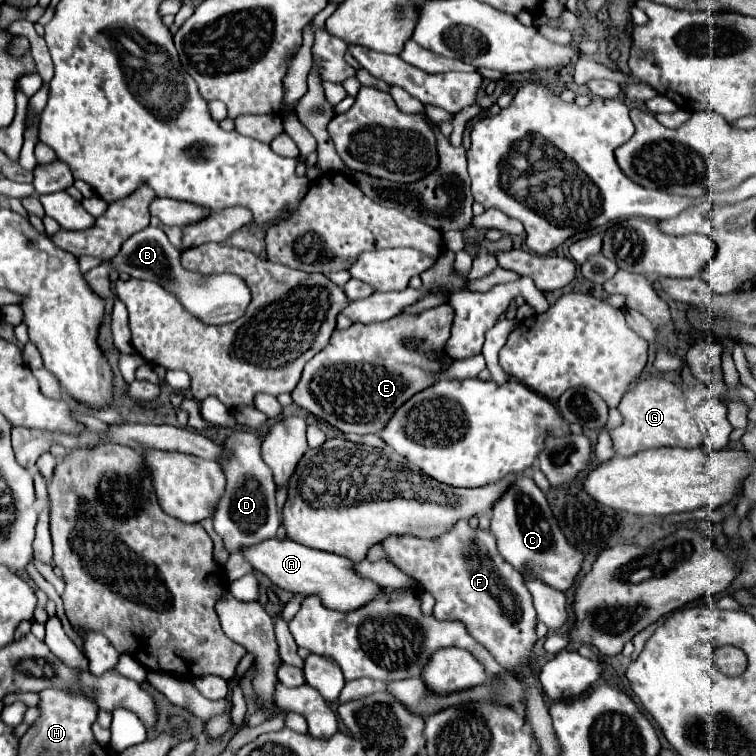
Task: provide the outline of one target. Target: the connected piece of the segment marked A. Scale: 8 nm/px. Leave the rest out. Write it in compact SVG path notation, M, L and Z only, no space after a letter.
M269 538L263 540L261 544L253 544L253 548L241 548L241 556L261 574L265 574L273 584L279 588L285 588L289 592L299 592L305 596L319 594L323 604L333 610L349 612L365 606L367 602L375 600L381 592L381 586L375 584L369 578L357 576L351 568L351 560L345 560L337 554L307 548L303 544L297 544L289 538L279 540L279 538Z

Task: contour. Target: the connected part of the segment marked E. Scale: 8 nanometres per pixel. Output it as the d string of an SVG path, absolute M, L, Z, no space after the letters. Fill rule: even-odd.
M441 304L429 310L423 310L415 316L397 316L387 322L373 322L373 324L351 324L347 330L333 332L329 344L317 352L303 368L303 376L297 384L297 388L291 392L291 398L297 406L309 410L317 418L323 418L325 422L333 424L341 432L347 434L377 434L385 422L391 418L391 414L413 394L421 392L421 388L427 388L437 382L439 370L445 368L441 360L433 356L431 350L443 352L445 342L449 338L453 322L453 308L449 304ZM405 336L413 336L419 344L419 350L407 350L401 340Z

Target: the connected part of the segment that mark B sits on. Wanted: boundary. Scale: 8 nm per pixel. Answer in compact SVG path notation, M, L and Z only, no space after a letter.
M155 226L133 234L121 248L121 252L111 260L117 272L127 272L131 278L151 280L161 284L167 292L175 294L185 310L189 310L197 320L209 326L221 326L241 318L251 302L249 286L235 274L199 274L181 266L179 250L167 240L165 232Z

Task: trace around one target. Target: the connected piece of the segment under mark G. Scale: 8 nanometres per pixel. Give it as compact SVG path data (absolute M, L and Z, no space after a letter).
M647 378L639 382L633 390L625 392L619 410L623 414L623 424L609 432L617 456L631 456L639 450L657 448L657 446L697 448L703 444L703 434L699 432L695 416L689 412L685 404L681 388L669 380Z

